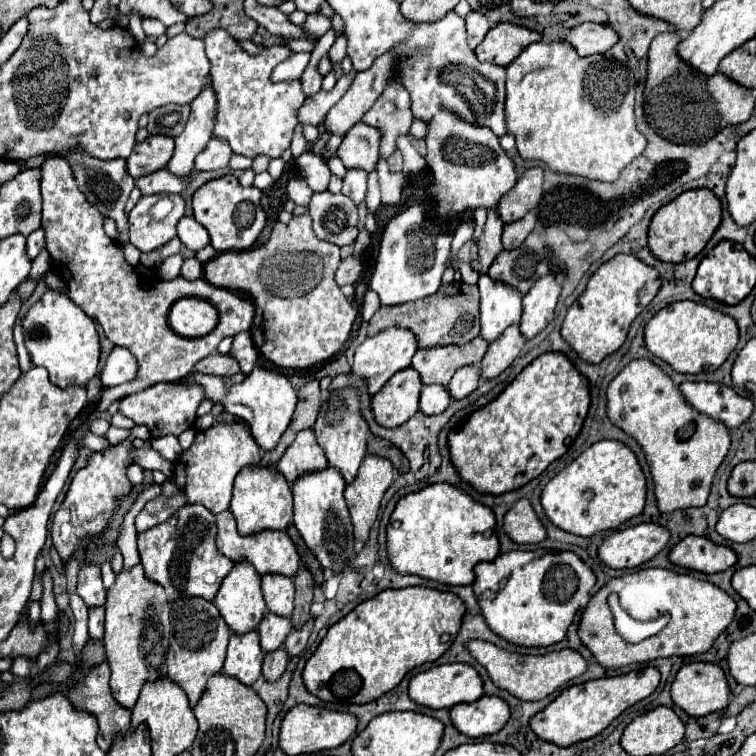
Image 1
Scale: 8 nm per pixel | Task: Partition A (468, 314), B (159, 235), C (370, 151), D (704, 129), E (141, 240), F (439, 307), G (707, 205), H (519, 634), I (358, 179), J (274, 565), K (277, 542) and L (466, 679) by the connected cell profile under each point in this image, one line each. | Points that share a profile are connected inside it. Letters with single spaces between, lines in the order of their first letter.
A F
B E
C
D
G
H
I
J K
L

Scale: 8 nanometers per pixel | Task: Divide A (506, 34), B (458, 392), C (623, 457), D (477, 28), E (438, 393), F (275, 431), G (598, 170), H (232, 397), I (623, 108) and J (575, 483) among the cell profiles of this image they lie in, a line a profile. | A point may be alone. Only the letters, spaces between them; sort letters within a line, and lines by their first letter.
A
B
C J
D
E
F H
G I

